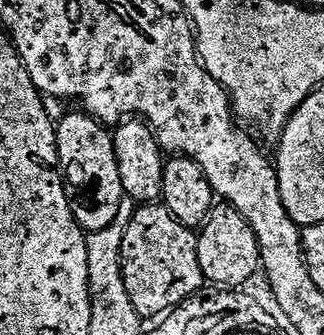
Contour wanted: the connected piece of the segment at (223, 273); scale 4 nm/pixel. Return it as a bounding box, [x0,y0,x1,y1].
[195,202,261,290]

